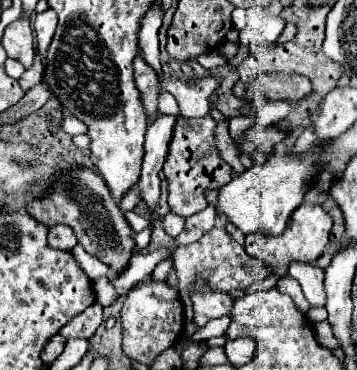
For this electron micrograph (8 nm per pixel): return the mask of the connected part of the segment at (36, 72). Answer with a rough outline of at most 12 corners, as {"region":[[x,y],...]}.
{"region":[[35,53],[33,65],[19,77],[21,89],[29,91],[43,79],[43,61]]}

